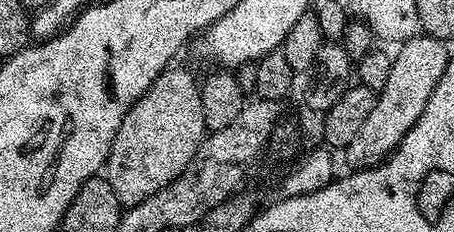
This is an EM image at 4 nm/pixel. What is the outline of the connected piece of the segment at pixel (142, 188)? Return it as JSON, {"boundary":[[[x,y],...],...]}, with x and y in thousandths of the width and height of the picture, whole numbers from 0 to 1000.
{"boundary":[[[377,284],[366,293],[326,371],[326,388],[273,491],[273,526],[264,526],[264,560],[256,560],[256,595],[247,612],[247,647],[233,685],[229,763],[253,823],[256,853],[273,888],[317,871],[317,853],[335,853],[348,819],[361,819],[394,754],[421,720],[427,672],[458,582],[449,526],[449,478],[443,453],[438,349],[410,293]]]}

